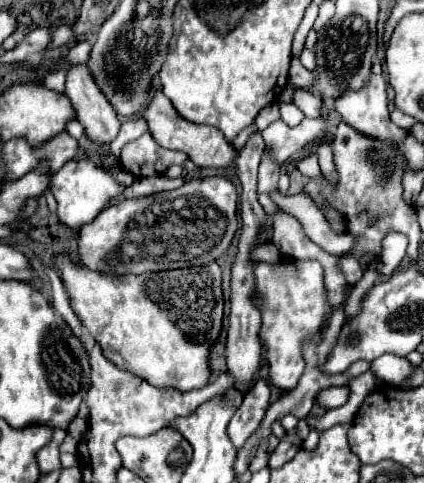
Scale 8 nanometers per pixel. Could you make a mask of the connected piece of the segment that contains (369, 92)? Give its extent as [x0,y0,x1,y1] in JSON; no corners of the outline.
[333,73,405,143]

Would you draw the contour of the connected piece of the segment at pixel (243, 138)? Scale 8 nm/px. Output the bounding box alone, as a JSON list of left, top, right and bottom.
[232,123,259,151]

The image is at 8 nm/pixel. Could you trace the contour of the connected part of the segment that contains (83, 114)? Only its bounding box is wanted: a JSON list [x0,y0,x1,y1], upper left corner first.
[65,65,121,145]

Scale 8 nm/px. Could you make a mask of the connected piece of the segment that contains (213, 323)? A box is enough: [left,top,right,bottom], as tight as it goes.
[55,257,223,391]

